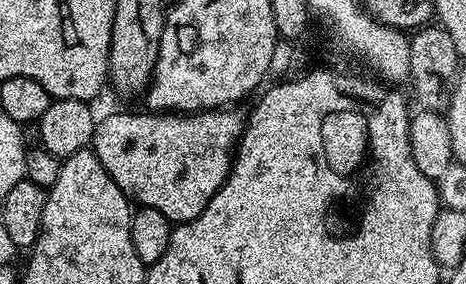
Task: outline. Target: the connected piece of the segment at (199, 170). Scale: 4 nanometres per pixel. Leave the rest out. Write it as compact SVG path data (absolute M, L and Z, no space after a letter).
M221 109L219 111L198 111L195 113L143 113L144 115L127 115L126 112L120 111L117 115L108 115L105 119L101 118L97 122L92 134L90 150L96 154L98 161L106 169L106 173L110 173L110 177L118 185L118 189L122 189L133 204L140 207L158 209L158 213L165 215L173 225L189 223L191 219L197 219L200 216L202 209L206 209L212 194L226 181L228 168L232 166L236 144L242 134L242 119L240 123L239 117L234 112L235 110L232 109Z

